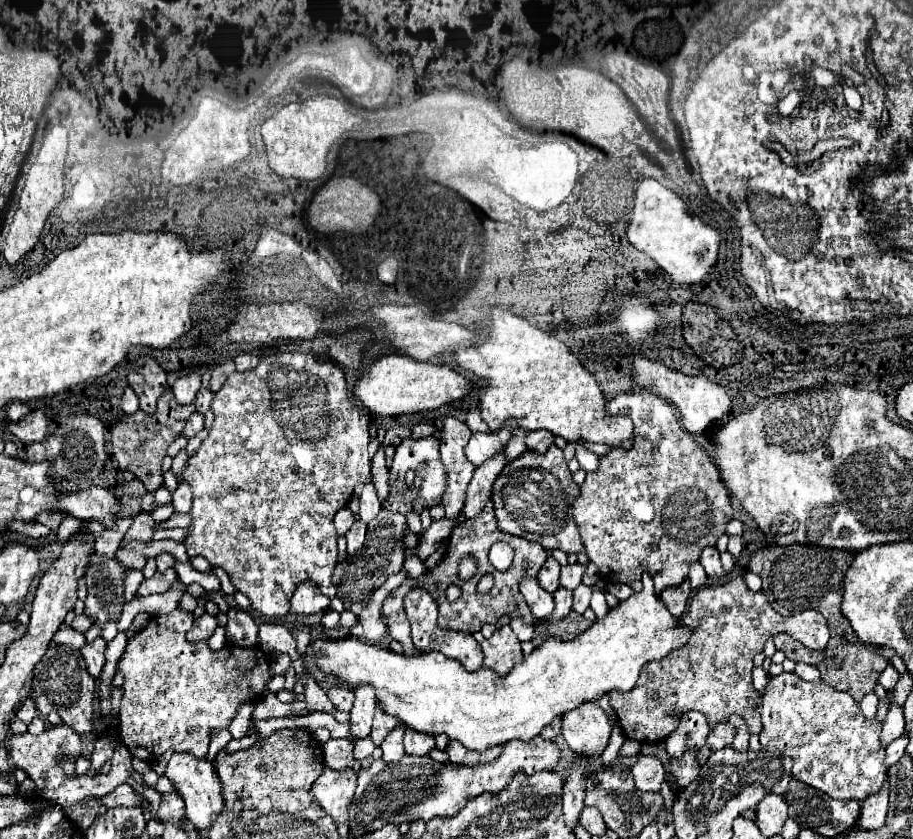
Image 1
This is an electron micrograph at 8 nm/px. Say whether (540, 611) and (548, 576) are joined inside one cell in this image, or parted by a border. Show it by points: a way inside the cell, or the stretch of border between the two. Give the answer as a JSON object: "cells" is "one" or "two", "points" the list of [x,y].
{"cells":"two","points":[[537,578],[539,585],[543,589],[545,589],[547,593],[552,594]]}

